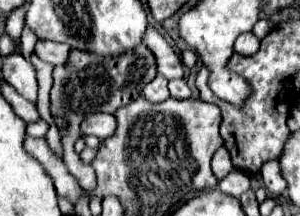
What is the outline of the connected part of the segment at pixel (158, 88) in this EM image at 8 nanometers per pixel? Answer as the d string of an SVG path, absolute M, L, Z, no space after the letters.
M158 73L158 75L144 87L142 95L144 95L148 101L154 101L154 103L164 101L164 99L170 97L166 85L168 85L168 79L166 79L166 77L160 77L160 73Z

